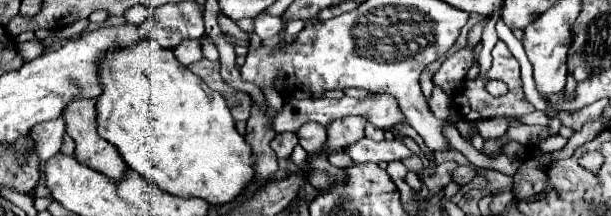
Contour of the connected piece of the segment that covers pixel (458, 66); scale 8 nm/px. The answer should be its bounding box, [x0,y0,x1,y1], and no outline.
[433,48,473,92]

